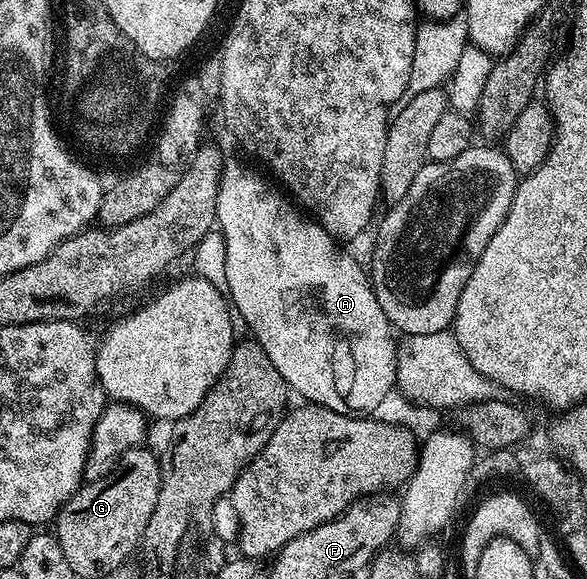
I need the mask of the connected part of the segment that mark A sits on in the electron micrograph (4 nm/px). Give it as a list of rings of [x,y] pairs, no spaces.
[[[228,160],[224,164],[223,174],[219,180],[215,219],[217,229],[224,237],[222,268],[223,279],[226,282],[226,296],[229,298],[238,320],[240,317],[251,328],[250,336],[258,341],[259,346],[265,351],[265,355],[269,355],[269,363],[273,363],[273,367],[277,367],[281,379],[285,379],[288,390],[295,392],[296,389],[303,396],[300,398],[304,402],[312,405],[323,405],[326,409],[332,409],[338,413],[346,413],[348,415],[374,414],[371,412],[386,399],[387,392],[396,388],[395,351],[397,348],[397,337],[391,328],[385,311],[381,311],[381,303],[377,303],[377,295],[371,290],[368,274],[365,272],[364,266],[362,269],[345,250],[339,249],[340,242],[336,238],[330,237],[321,228],[318,221],[312,219],[306,212],[296,208],[278,188],[275,188],[276,190],[271,189],[272,182],[258,168],[255,169],[250,169],[249,166],[242,165],[239,161]]]

